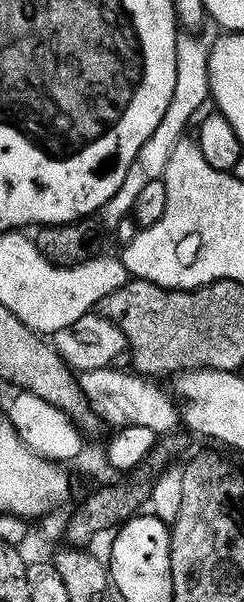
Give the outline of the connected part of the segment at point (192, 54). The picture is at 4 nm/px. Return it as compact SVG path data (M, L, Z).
M206 21L196 28L195 33L181 33L177 36L177 64L175 65L175 89L171 93L171 102L167 105L159 125L155 125L155 133L143 141L143 149L139 149L136 170L141 170L142 180L165 178L167 161L171 161L171 152L181 142L185 131L194 122L195 116L202 110L201 106L210 102L209 94L209 51L219 34L212 22Z

